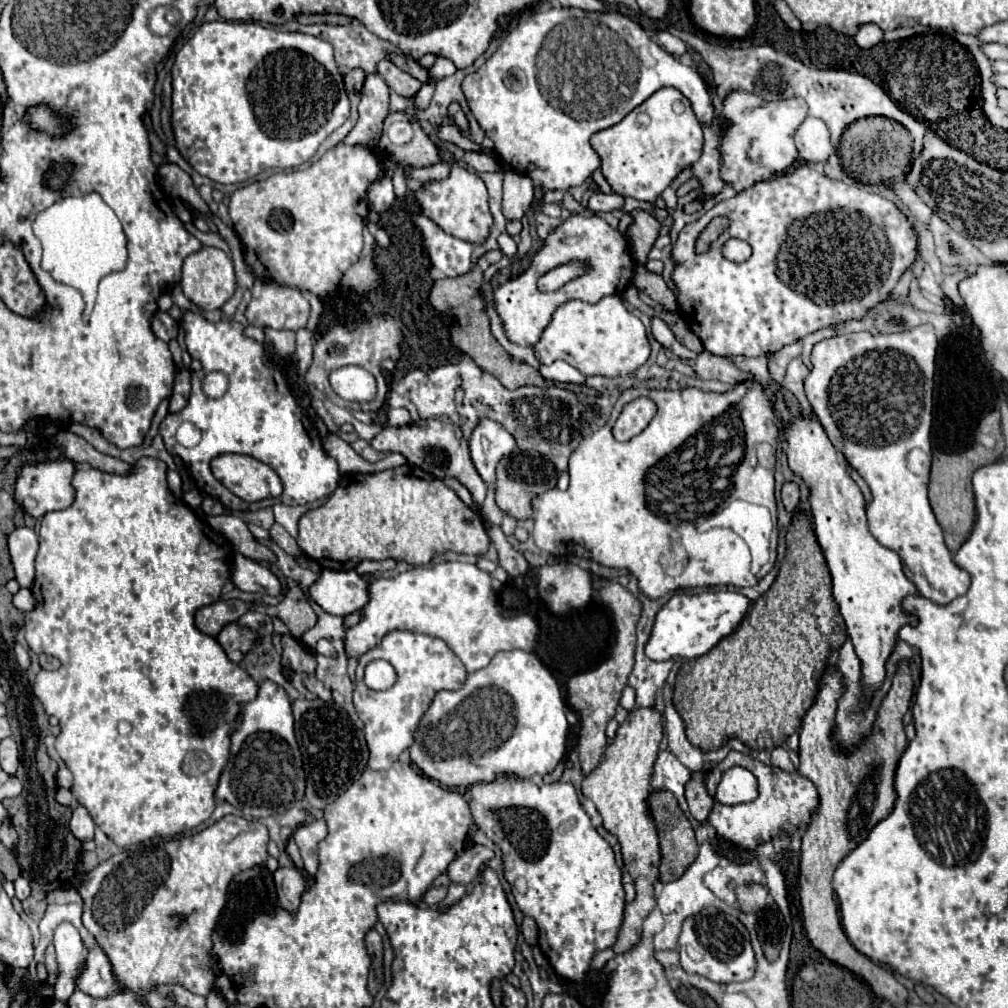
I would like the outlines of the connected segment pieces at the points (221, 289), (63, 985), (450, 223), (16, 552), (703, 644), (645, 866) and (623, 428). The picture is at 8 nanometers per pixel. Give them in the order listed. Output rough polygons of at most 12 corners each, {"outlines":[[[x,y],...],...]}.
{"outlines":[[[204,246],[182,268],[184,296],[220,310],[236,292],[234,264]],[[72,924],[54,936],[58,978],[54,998],[68,1004],[86,964]],[[452,164],[416,200],[446,234],[484,244],[492,230],[484,182]],[[16,528],[8,550],[22,588],[34,582],[38,536],[32,528]],[[728,588],[676,592],[644,654],[690,660],[734,632],[750,600]],[[634,708],[582,794],[616,834],[636,900],[614,944],[628,952],[656,906],[660,846],[650,818],[664,736]],[[650,398],[628,402],[614,424],[624,442],[640,434],[656,414]]]}

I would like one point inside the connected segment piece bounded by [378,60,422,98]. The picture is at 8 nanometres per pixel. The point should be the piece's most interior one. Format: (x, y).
(402, 83)

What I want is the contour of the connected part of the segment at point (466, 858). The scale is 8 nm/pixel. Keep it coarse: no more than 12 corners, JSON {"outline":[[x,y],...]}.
{"outline":[[486,846],[464,850],[446,868],[450,882],[470,884],[494,856]]}

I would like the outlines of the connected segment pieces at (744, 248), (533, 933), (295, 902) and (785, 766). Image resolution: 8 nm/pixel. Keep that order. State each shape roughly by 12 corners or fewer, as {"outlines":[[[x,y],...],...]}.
{"outlines":[[[731,238],[722,254],[732,262],[744,262],[752,254],[748,242]],[[524,918],[522,934],[528,946],[538,942],[538,928],[532,918]],[[296,868],[274,874],[280,908],[296,912],[304,894]],[[782,746],[772,750],[772,764],[794,772],[788,752]]]}

